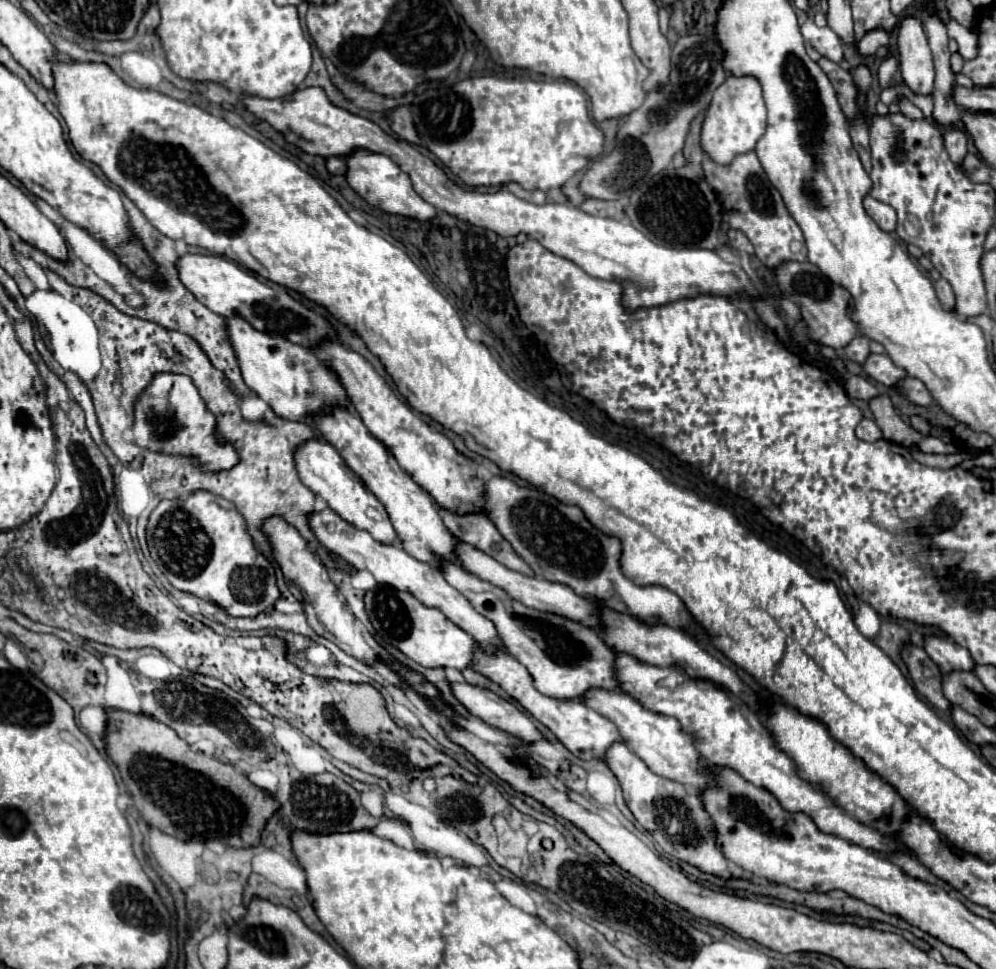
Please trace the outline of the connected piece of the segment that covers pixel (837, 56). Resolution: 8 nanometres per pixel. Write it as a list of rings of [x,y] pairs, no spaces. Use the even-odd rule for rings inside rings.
[[[809,17],[803,25],[801,25],[801,35],[805,37],[805,41],[809,41],[823,57],[839,63],[843,59],[843,43],[841,39],[835,35],[835,31],[831,27],[817,27],[813,23],[813,19]]]

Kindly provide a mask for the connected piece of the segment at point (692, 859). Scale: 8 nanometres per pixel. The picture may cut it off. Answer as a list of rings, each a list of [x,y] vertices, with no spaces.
[[[625,743],[611,745],[611,749],[607,751],[607,757],[605,757],[605,763],[619,779],[629,811],[647,829],[647,833],[663,849],[663,853],[667,853],[679,861],[685,861],[685,863],[701,869],[703,873],[717,875],[721,879],[735,877],[729,871],[729,865],[727,865],[727,859],[723,857],[721,845],[717,843],[715,827],[713,827],[709,813],[703,807],[703,799],[695,789],[655,775]]]

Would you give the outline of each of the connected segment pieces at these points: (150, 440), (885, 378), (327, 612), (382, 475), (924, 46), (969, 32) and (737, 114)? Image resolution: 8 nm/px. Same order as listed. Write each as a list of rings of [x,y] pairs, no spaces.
[[[161,373],[153,383],[139,395],[135,405],[135,423],[131,437],[137,445],[173,453],[173,455],[191,455],[207,471],[231,469],[237,463],[237,453],[231,445],[221,445],[215,429],[215,417],[207,411],[203,399],[197,393],[197,387],[187,375]]]
[[[871,355],[863,369],[869,377],[873,377],[877,383],[885,387],[897,387],[897,383],[907,377],[907,371],[897,367],[887,355]]]
[[[271,517],[265,521],[265,531],[269,535],[269,541],[273,545],[275,561],[281,565],[281,571],[285,575],[285,583],[289,591],[303,603],[303,609],[307,609],[307,621],[315,629],[317,635],[333,641],[339,649],[343,649],[347,655],[359,659],[367,667],[375,667],[381,661],[381,649],[371,643],[363,633],[355,631],[355,615],[347,611],[345,603],[339,597],[337,585],[329,579],[325,567],[321,561],[315,559],[315,555],[307,549],[307,541],[297,533],[295,527],[287,525],[281,517]]]
[[[335,409],[333,415],[313,417],[313,423],[315,423],[315,431],[321,437],[325,437],[327,443],[331,443],[341,453],[345,463],[365,481],[369,491],[375,493],[379,501],[383,501],[389,513],[391,525],[397,531],[397,537],[401,539],[403,549],[407,549],[411,557],[423,563],[429,563],[435,569],[439,569],[443,561],[459,563],[457,547],[461,541],[443,525],[439,509],[435,501],[431,499],[431,495],[425,489],[421,489],[411,479],[411,475],[407,475],[397,465],[391,451],[369,433],[369,429],[365,427],[365,423],[361,421],[355,409]]]
[[[907,15],[897,27],[897,49],[901,75],[915,93],[929,95],[933,91],[933,55],[927,43],[923,23]]]
[[[949,19],[947,23],[947,31],[949,31],[949,37],[953,37],[957,43],[959,43],[959,53],[965,61],[973,59],[975,53],[977,53],[977,33],[969,27],[963,27],[959,25],[955,19]]]
[[[729,75],[727,81],[719,89],[715,89],[713,101],[705,113],[701,147],[713,161],[727,165],[733,161],[733,157],[751,151],[759,137],[765,133],[765,127],[767,127],[767,107],[757,77]]]

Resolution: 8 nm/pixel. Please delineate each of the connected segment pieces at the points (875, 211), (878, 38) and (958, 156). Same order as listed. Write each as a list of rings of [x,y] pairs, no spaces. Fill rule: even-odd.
[[[867,195],[863,199],[863,207],[867,209],[867,213],[875,219],[875,223],[883,229],[883,231],[895,231],[895,225],[897,225],[897,215],[895,215],[895,209],[887,203],[881,203],[877,199],[873,199],[871,195]]]
[[[875,29],[875,31],[869,31],[863,35],[863,39],[857,45],[857,51],[863,55],[873,55],[877,51],[877,47],[885,45],[885,43],[887,43],[887,33],[883,29]]]
[[[947,127],[943,131],[943,137],[945,137],[945,149],[949,151],[949,157],[955,161],[955,163],[963,163],[965,159],[965,153],[967,153],[967,135],[963,129],[959,127]]]

